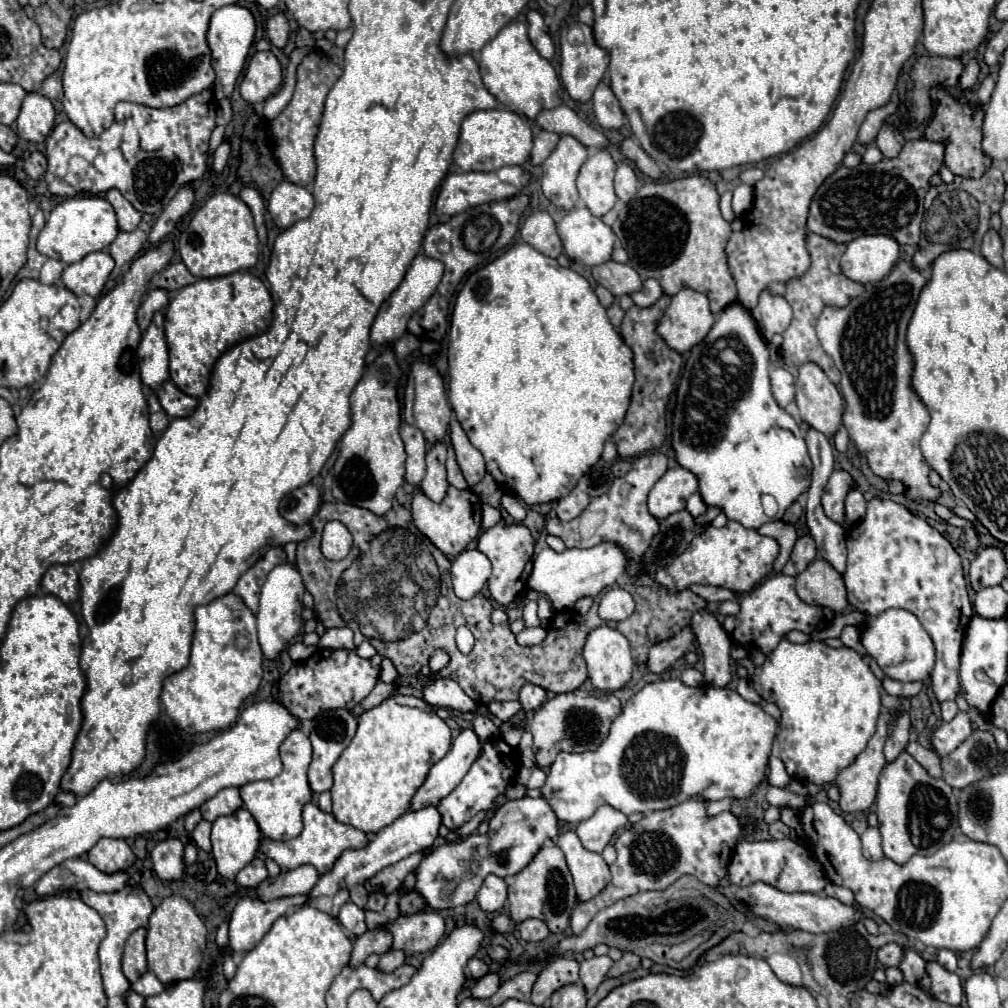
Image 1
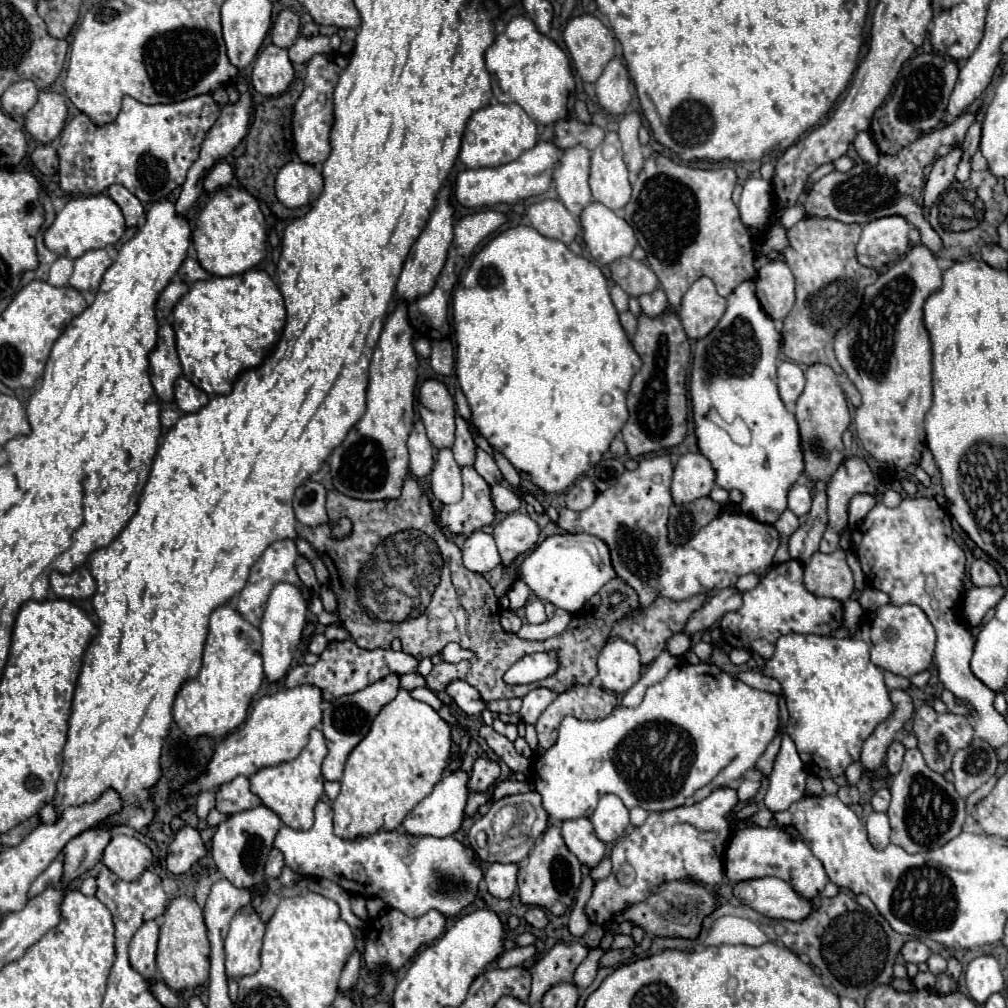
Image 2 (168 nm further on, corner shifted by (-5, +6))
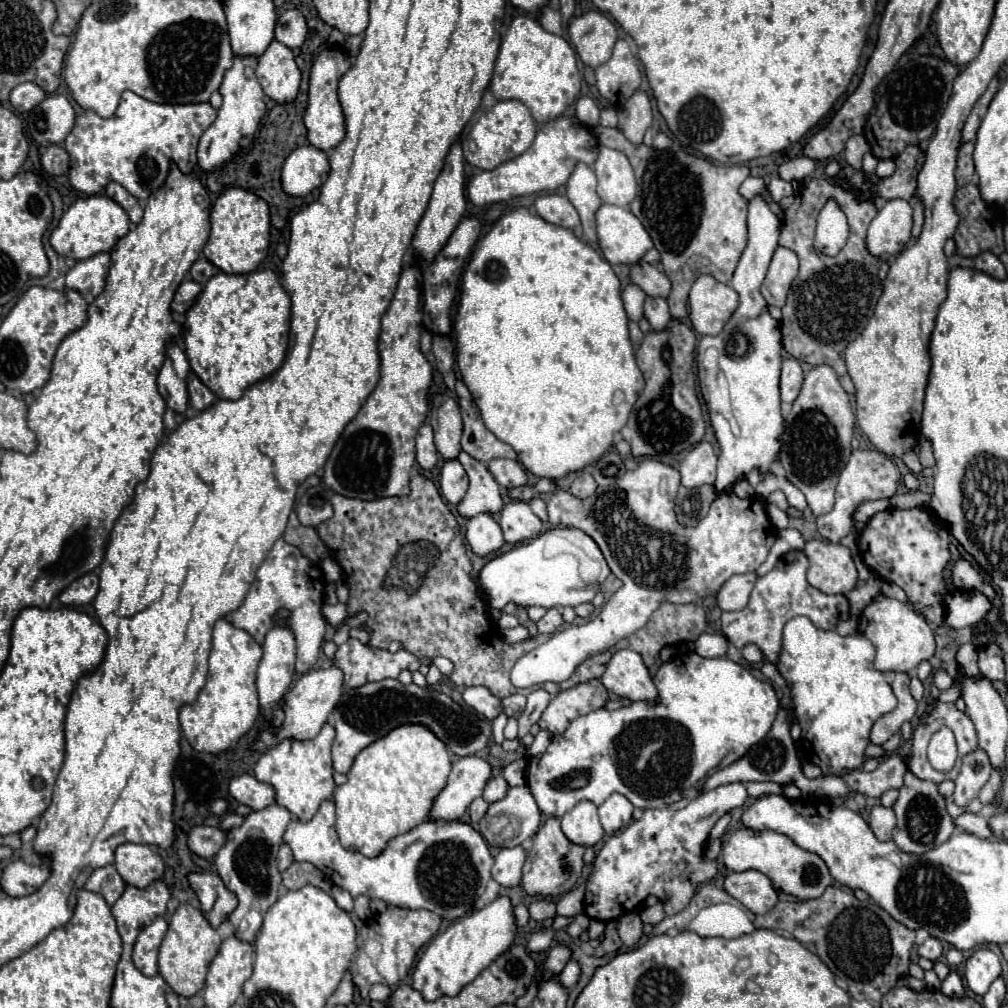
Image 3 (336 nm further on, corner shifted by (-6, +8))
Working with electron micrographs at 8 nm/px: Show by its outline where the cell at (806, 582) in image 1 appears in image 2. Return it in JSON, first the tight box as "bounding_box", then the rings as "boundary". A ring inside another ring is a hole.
{"bounding_box":[805,548,853,602],"boundary":[[[837,548],[831,554],[815,552],[805,568],[805,588],[817,596],[845,602],[853,594],[853,574],[845,560],[845,550]]]}

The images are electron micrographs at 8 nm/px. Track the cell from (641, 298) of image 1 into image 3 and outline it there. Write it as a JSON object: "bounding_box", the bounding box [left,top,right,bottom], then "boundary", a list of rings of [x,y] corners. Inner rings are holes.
{"bounding_box":[644,296,670,330],"boundary":[[[648,296],[644,302],[644,316],[648,318],[652,330],[658,328],[666,328],[666,324],[670,322],[670,310],[664,298],[652,298]]]}

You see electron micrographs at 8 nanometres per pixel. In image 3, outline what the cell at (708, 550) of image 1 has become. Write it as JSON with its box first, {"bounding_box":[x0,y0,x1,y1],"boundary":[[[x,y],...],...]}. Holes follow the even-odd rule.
{"bounding_box":[510,457,776,688],"boundary":[[[644,457],[638,463],[636,470],[628,470],[616,484],[608,488],[598,488],[594,496],[586,500],[578,500],[570,496],[566,490],[558,490],[552,494],[548,502],[548,520],[552,526],[572,526],[584,530],[594,538],[600,546],[610,570],[614,576],[622,580],[622,588],[604,604],[600,614],[582,626],[570,626],[566,630],[554,632],[554,636],[534,648],[532,652],[524,654],[512,668],[510,680],[516,688],[530,688],[544,682],[564,682],[576,670],[582,660],[592,656],[594,652],[602,652],[614,646],[620,638],[626,638],[646,626],[650,614],[668,600],[674,592],[690,592],[692,602],[700,598],[714,596],[720,586],[732,578],[734,574],[748,574],[754,572],[768,556],[770,546],[776,540],[776,528],[770,524],[764,502],[758,498],[738,498],[732,492],[720,492],[714,504],[710,506],[710,514],[700,520],[696,528],[682,528],[672,512],[672,504],[680,486],[680,474],[672,466],[666,466],[656,457]]]}

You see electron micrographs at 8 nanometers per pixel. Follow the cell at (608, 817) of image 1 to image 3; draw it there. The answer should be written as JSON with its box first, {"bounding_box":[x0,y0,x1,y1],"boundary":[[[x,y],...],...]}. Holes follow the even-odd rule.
{"bounding_box":[598,794,634,836],"boundary":[[[612,794],[598,808],[598,814],[600,814],[600,822],[602,822],[604,832],[608,836],[612,836],[618,830],[626,828],[632,822],[632,810],[634,810],[634,806],[630,804],[628,798],[624,798],[622,794]]]}

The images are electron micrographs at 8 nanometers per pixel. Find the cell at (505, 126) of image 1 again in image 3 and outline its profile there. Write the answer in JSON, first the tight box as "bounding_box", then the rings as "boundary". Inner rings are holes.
{"bounding_box":[462,100,536,170],"boundary":[[[520,100],[496,102],[470,126],[466,138],[462,140],[464,160],[480,170],[494,170],[502,162],[520,156],[532,144],[534,136],[536,136],[536,122],[530,110]]]}

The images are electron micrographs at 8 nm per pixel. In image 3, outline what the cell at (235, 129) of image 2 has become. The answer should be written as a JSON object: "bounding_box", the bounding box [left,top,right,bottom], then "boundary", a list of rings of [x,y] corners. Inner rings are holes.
{"bounding_box":[198,56,266,170],"boundary":[[[236,56],[234,66],[226,72],[224,82],[220,86],[220,94],[222,94],[224,102],[218,110],[218,118],[202,134],[200,144],[198,144],[198,166],[202,170],[214,170],[214,168],[222,166],[224,162],[228,162],[240,150],[240,140],[244,136],[252,136],[258,130],[260,120],[266,112],[266,104],[264,104],[262,86],[258,84],[254,70],[256,70],[254,56],[244,56],[244,58]]]}

